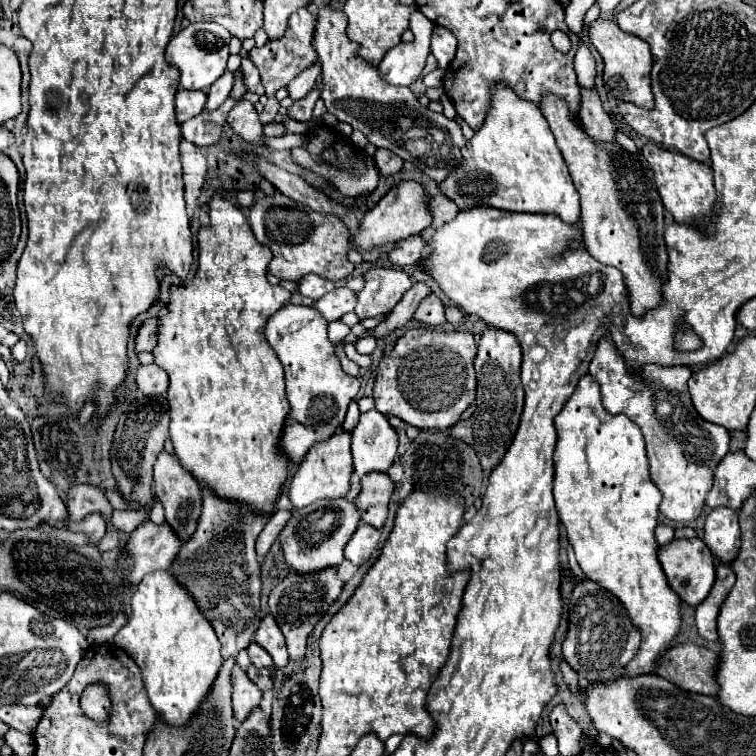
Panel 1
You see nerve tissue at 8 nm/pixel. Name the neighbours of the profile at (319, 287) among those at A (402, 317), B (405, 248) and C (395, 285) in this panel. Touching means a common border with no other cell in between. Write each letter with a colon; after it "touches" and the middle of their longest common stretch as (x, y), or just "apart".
A: apart
B: apart
C: apart

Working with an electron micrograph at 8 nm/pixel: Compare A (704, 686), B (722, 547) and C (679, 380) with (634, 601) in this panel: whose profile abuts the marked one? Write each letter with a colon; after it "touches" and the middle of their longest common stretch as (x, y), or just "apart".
A: touches (657, 659)
B: apart
C: touches (641, 435)

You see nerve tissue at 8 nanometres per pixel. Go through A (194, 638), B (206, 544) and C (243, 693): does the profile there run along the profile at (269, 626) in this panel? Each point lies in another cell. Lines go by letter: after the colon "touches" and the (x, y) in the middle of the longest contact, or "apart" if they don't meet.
A: apart
B: touches (257, 628)
C: apart

